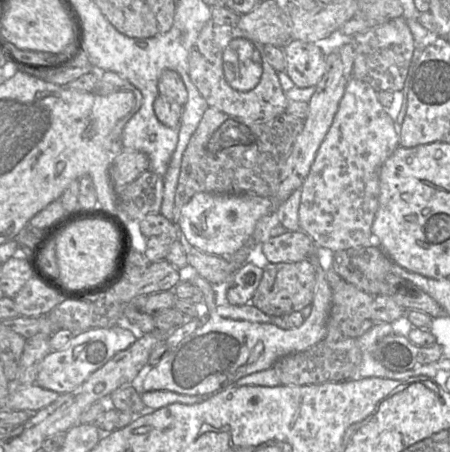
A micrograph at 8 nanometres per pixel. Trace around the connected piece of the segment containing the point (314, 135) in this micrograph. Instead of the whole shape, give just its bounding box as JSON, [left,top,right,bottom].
[273,42,354,206]

